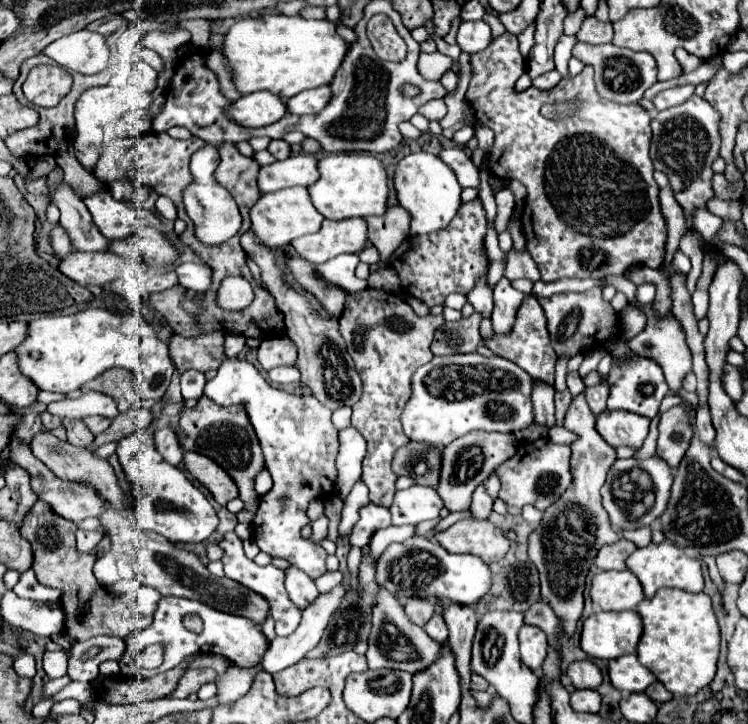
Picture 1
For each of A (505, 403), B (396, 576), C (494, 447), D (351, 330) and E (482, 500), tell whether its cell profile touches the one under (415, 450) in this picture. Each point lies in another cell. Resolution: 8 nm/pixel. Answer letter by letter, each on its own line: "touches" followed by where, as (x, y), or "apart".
A: touches (427, 442)
B: apart
C: touches (440, 467)
D: touches (393, 457)
E: apart

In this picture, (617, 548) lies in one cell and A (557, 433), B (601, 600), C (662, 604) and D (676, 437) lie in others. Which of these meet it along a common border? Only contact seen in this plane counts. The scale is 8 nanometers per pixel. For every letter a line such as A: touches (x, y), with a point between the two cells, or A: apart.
A: apart
B: touches (612, 569)
C: apart
D: apart

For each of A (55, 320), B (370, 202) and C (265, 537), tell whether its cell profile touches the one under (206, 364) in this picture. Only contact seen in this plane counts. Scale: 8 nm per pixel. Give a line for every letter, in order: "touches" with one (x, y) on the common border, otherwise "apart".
A: touches (170, 357)
B: apart
C: touches (220, 363)

